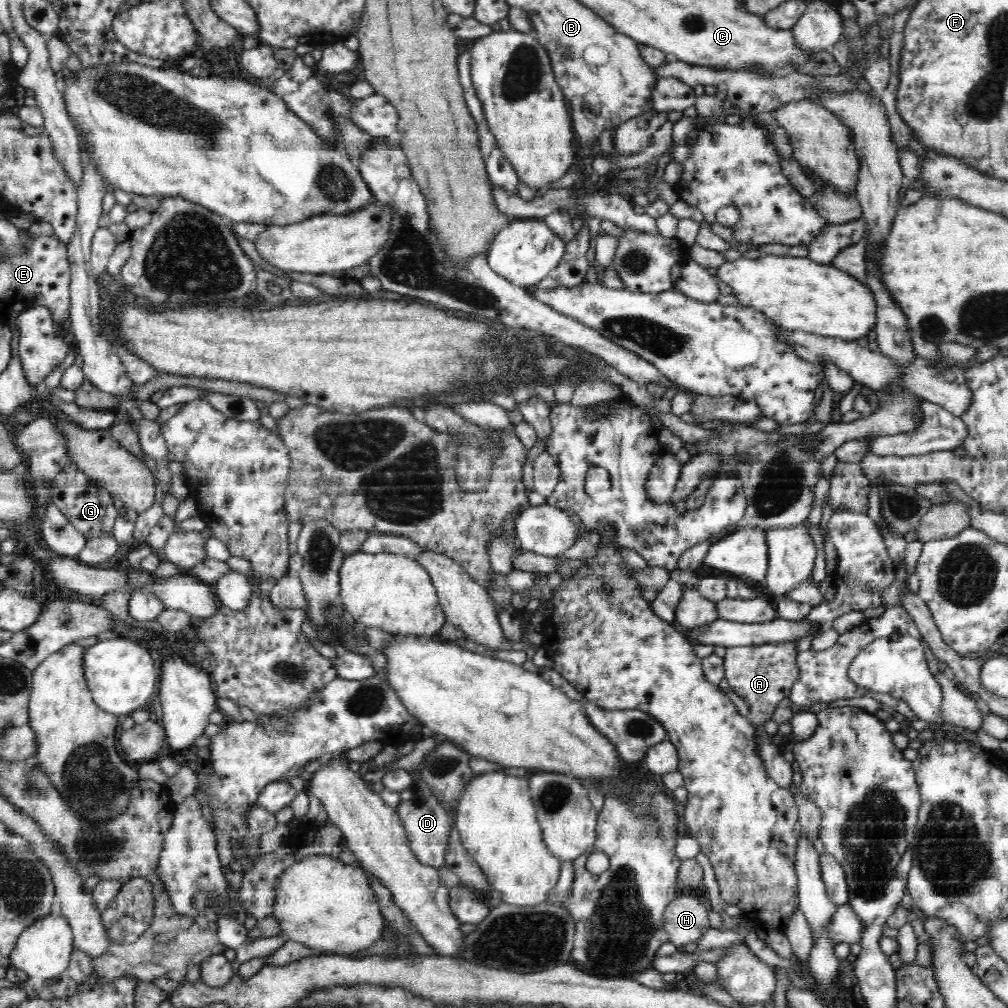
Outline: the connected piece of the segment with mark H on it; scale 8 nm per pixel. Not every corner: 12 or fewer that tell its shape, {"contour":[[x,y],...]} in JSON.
{"contour":[[678,895],[663,918],[669,942],[679,949],[711,928],[706,906]]}

